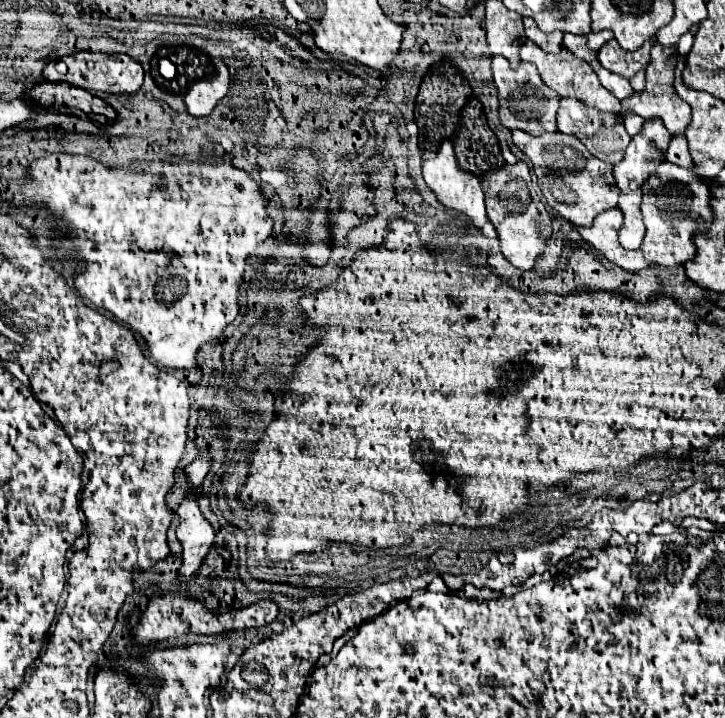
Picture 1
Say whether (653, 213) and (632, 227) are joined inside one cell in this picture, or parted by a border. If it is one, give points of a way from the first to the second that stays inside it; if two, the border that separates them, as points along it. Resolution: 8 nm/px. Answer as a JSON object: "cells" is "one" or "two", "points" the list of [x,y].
{"cells":"two","points":[[642,245],[643,238],[645,235],[645,225],[643,222],[643,215],[641,212],[642,198]]}

